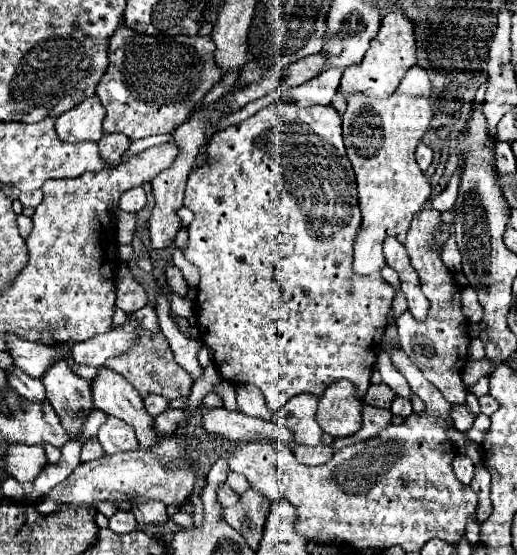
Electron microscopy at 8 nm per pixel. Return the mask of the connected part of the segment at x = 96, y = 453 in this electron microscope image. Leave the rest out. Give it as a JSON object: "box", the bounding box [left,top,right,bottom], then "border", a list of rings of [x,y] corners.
{"box":[81,437,105,463],"border":[[[97,437],[87,439],[87,441],[83,443],[83,447],[81,447],[81,463],[85,463],[85,461],[93,461],[93,459],[99,459],[99,457],[103,457],[103,455],[105,455],[105,451],[103,451],[101,443],[97,441]]]}

